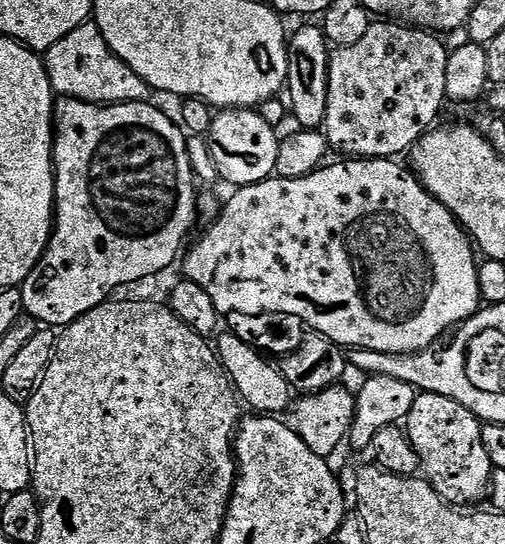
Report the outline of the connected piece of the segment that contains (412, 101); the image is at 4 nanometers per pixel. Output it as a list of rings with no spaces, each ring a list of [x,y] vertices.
[[[396,21],[372,22],[369,33],[357,45],[334,48],[329,59],[328,105],[321,126],[328,144],[348,151],[348,156],[365,159],[390,159],[402,151],[410,152],[417,140],[436,126],[435,118],[443,111],[448,54],[447,44],[438,34]]]

